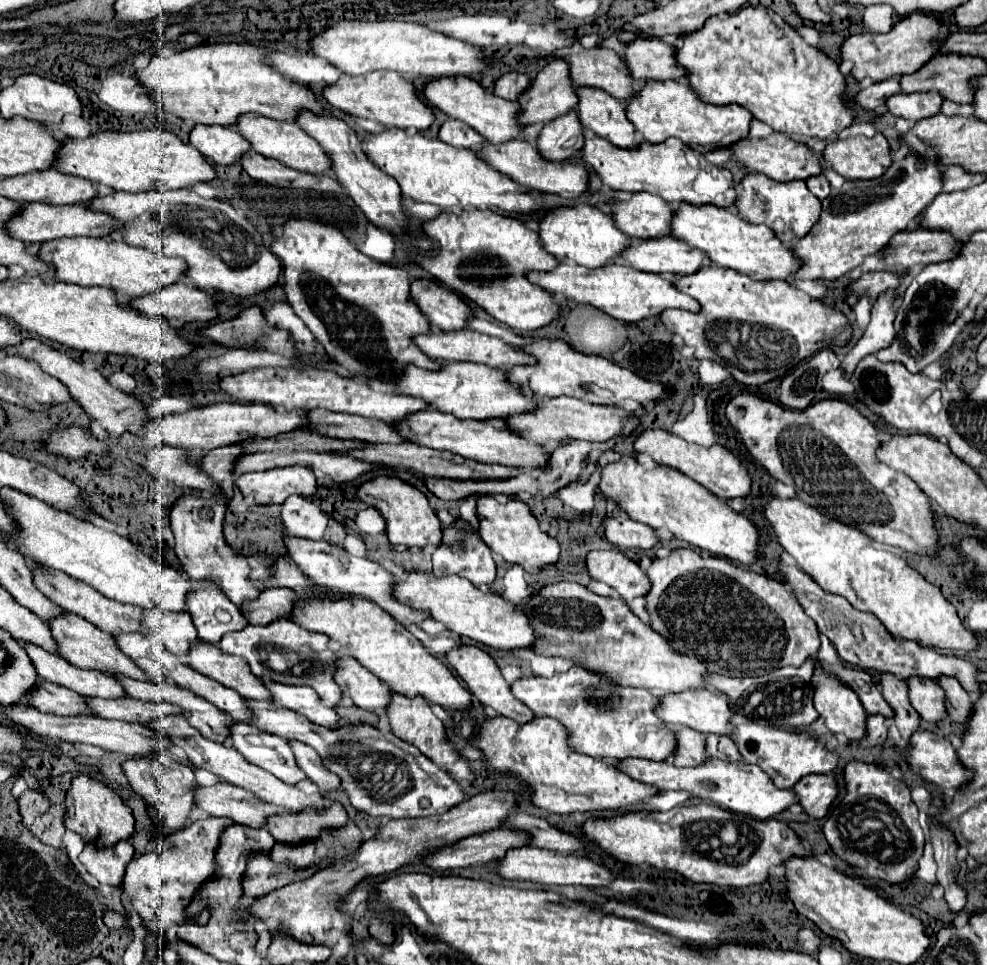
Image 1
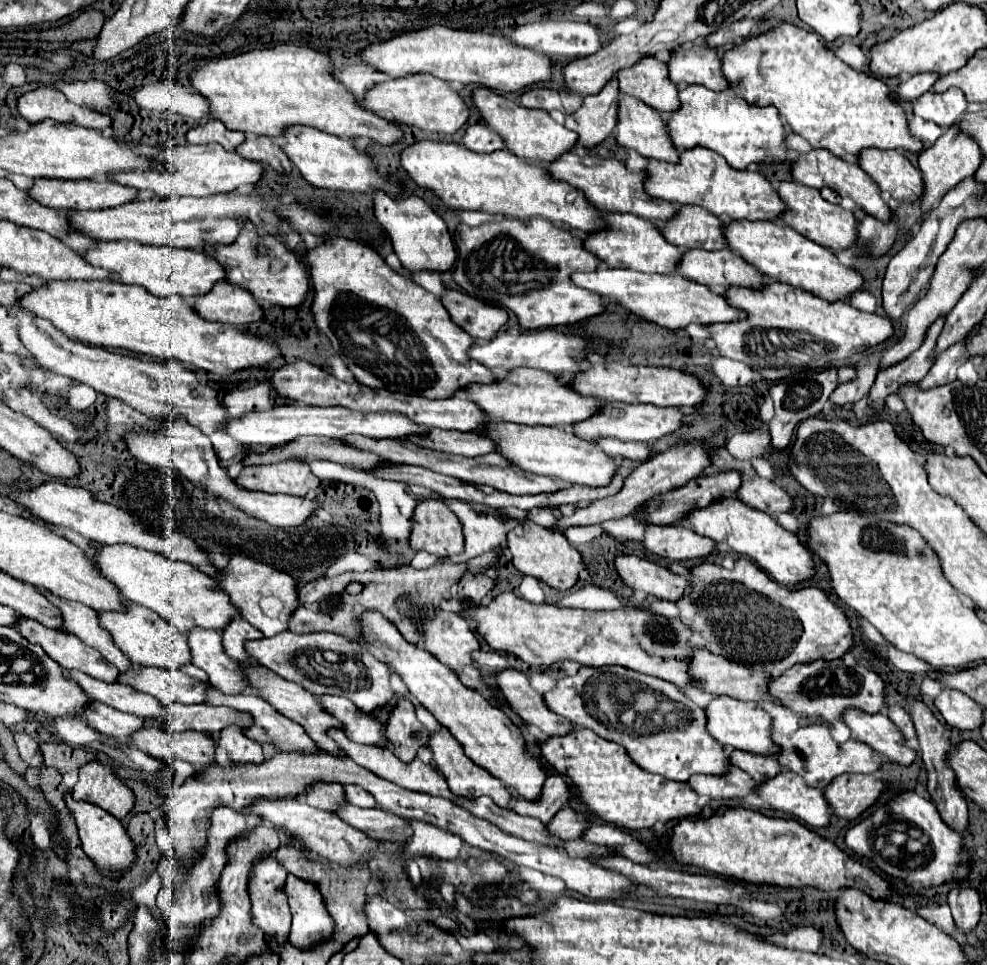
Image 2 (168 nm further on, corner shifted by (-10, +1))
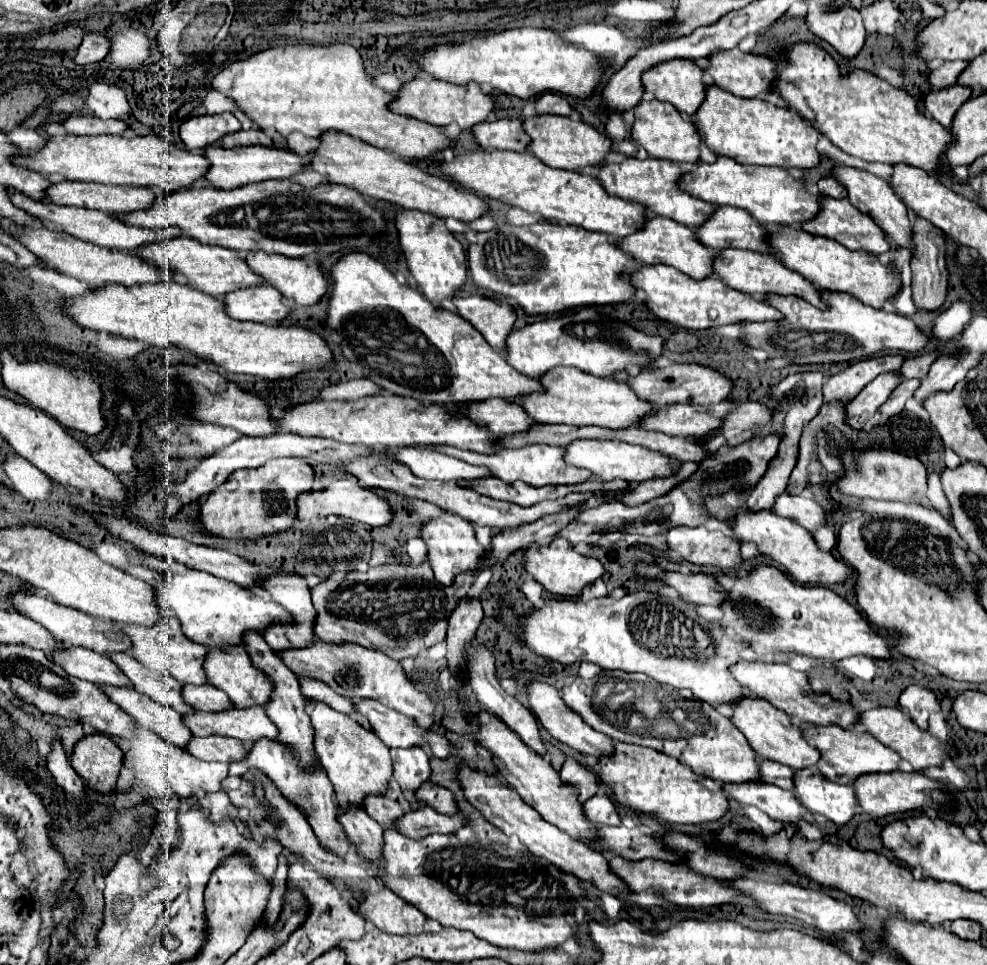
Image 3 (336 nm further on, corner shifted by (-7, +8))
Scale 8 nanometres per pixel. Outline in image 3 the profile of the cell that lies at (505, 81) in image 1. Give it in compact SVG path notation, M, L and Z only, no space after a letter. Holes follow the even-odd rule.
M546 92L546 94L542 94L542 96L536 98L536 112L538 114L568 116L572 112L572 108L570 108L570 104L562 96L558 96L554 92Z

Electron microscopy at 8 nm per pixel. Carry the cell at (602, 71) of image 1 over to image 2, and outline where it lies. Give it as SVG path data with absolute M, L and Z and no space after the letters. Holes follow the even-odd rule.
M653 57L619 71L617 77L621 93L637 97L661 113L673 113L681 105L679 87L669 79L667 65Z

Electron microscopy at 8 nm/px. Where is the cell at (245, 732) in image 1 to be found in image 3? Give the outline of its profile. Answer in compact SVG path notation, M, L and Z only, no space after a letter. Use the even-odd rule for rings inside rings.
M348 804L348 808L338 808L338 820L344 832L358 844L358 852L364 858L378 862L384 828L354 804Z

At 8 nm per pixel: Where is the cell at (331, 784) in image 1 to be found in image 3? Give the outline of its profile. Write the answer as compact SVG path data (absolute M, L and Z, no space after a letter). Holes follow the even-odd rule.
M376 794L364 798L364 810L368 812L368 816L372 816L382 826L390 826L396 818L404 814L404 810L400 808L396 800L388 796L376 796Z

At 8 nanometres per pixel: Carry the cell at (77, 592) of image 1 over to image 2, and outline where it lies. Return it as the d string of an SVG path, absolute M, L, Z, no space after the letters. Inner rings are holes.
M131 601L127 603L127 611L123 613L105 613L99 615L101 625L111 633L115 645L137 665L143 667L159 667L159 669L167 669L167 671L179 671L183 665L191 663L191 649L187 643L187 635L175 631L175 627L171 627L163 617L159 617L157 613L135 605Z

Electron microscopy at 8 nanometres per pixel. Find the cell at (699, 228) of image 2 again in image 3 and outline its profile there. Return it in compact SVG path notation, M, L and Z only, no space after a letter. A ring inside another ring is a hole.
M716 206L712 216L694 228L696 238L712 250L742 248L754 252L768 252L768 230L764 230L748 212L732 206Z

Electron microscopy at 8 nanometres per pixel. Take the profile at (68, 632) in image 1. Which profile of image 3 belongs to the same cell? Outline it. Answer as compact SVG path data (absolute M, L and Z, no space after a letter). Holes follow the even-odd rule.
M188 684L182 688L184 688L184 700L188 700L188 704L192 704L196 710L218 712L232 708L228 696L212 684Z

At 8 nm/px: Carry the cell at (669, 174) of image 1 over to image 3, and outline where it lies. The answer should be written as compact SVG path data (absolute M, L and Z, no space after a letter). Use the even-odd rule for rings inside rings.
M718 156L716 162L696 162L694 170L682 172L678 188L710 204L728 204L750 212L764 226L790 226L800 224L816 216L818 194L810 194L806 186L792 178L784 168L776 166L742 166L728 156Z

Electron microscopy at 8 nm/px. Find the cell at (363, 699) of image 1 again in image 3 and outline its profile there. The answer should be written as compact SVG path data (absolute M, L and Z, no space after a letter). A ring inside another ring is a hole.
M390 748L390 754L394 762L394 780L400 784L412 808L418 808L420 804L414 798L414 792L430 778L428 754L422 748Z

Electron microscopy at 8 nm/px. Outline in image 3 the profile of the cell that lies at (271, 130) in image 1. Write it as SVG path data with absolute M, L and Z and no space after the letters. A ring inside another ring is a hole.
M328 132L328 136L320 136L318 148L314 148L308 156L310 156L310 166L318 174L322 174L328 182L344 184L368 198L380 198L408 210L430 212L438 218L452 216L462 222L472 222L482 214L486 214L488 210L480 196L466 192L444 178L422 172L420 168L404 162L398 156L390 156L388 152L372 144L366 144L352 136L344 136L342 132Z

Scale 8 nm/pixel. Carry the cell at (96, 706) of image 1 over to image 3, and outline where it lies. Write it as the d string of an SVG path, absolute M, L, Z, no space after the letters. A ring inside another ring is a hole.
M252 706L252 708L230 708L228 712L188 712L188 716L182 714L184 724L190 728L194 736L210 736L210 734L220 734L220 736L232 736L238 740L258 740L258 738L276 738L278 728L270 722L270 718L264 714L262 706Z

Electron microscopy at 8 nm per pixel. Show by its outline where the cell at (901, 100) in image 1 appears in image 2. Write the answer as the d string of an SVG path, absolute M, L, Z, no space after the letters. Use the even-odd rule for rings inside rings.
M949 89L947 93L927 93L913 101L913 113L925 121L933 121L939 127L951 127L965 113L967 101L961 89Z

